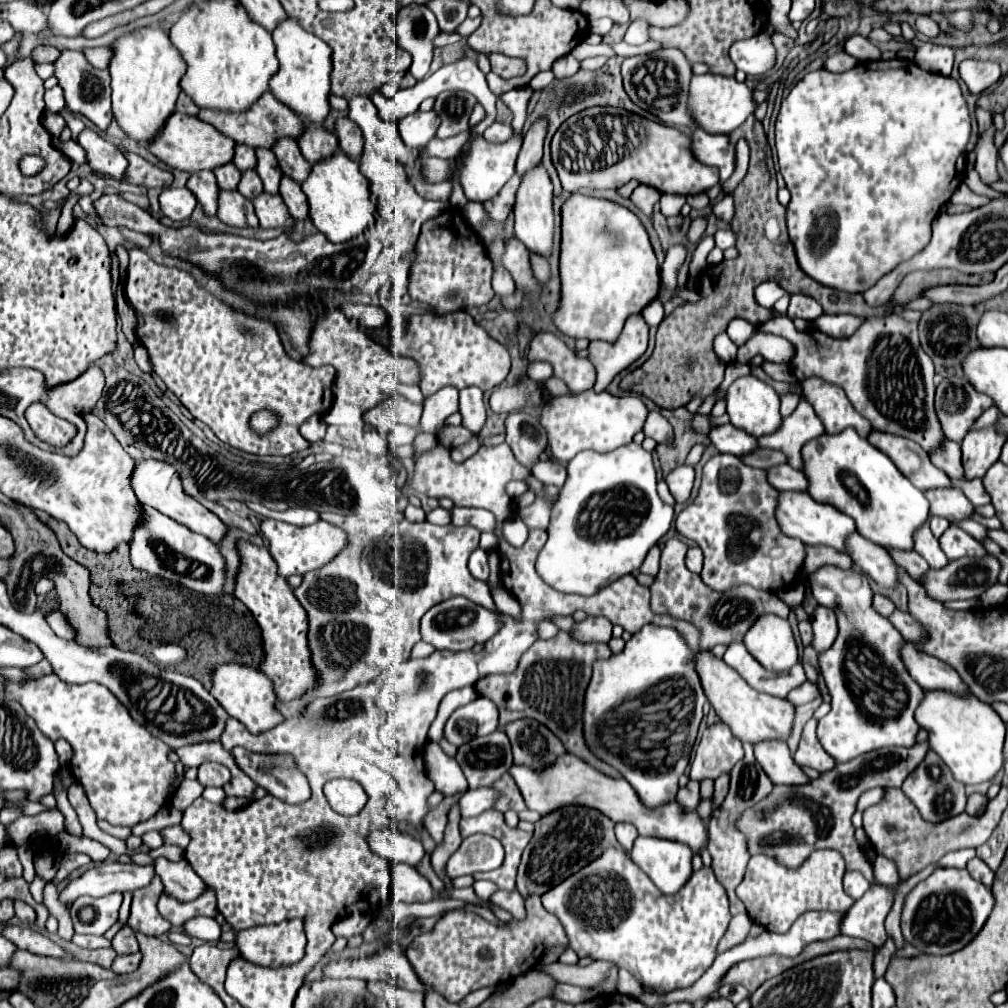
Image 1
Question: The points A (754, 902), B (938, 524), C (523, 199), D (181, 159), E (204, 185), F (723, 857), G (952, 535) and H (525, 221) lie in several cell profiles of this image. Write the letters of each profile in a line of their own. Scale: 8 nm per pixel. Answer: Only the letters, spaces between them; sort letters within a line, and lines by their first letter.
A
B
C H
D
E
F
G

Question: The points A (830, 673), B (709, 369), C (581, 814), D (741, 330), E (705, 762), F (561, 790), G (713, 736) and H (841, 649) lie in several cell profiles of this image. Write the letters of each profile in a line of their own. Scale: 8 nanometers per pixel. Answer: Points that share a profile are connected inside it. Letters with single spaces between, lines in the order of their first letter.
A H
B
C
D
E G
F

